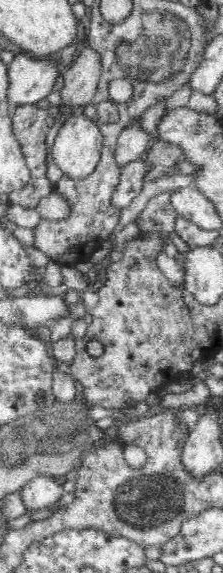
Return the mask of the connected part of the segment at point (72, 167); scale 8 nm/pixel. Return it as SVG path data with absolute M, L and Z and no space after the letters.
M77 111L58 129L51 153L53 161L64 174L84 178L96 169L102 148L103 135L97 121Z

